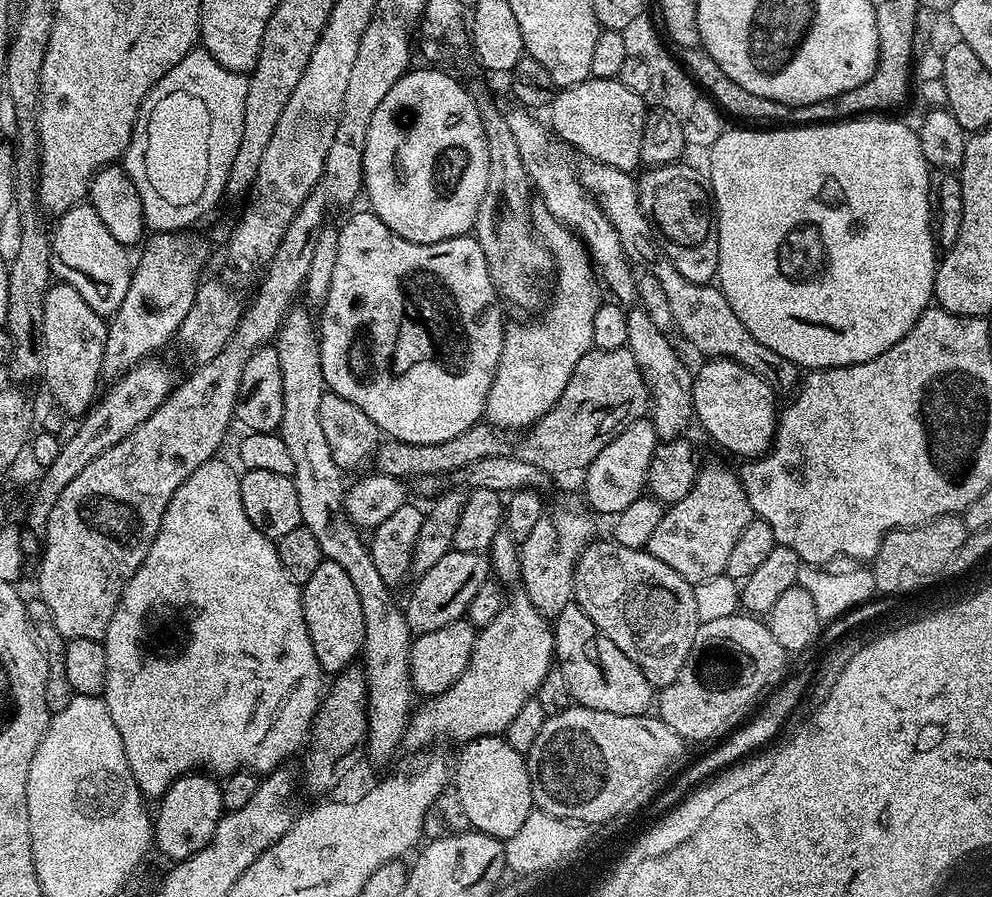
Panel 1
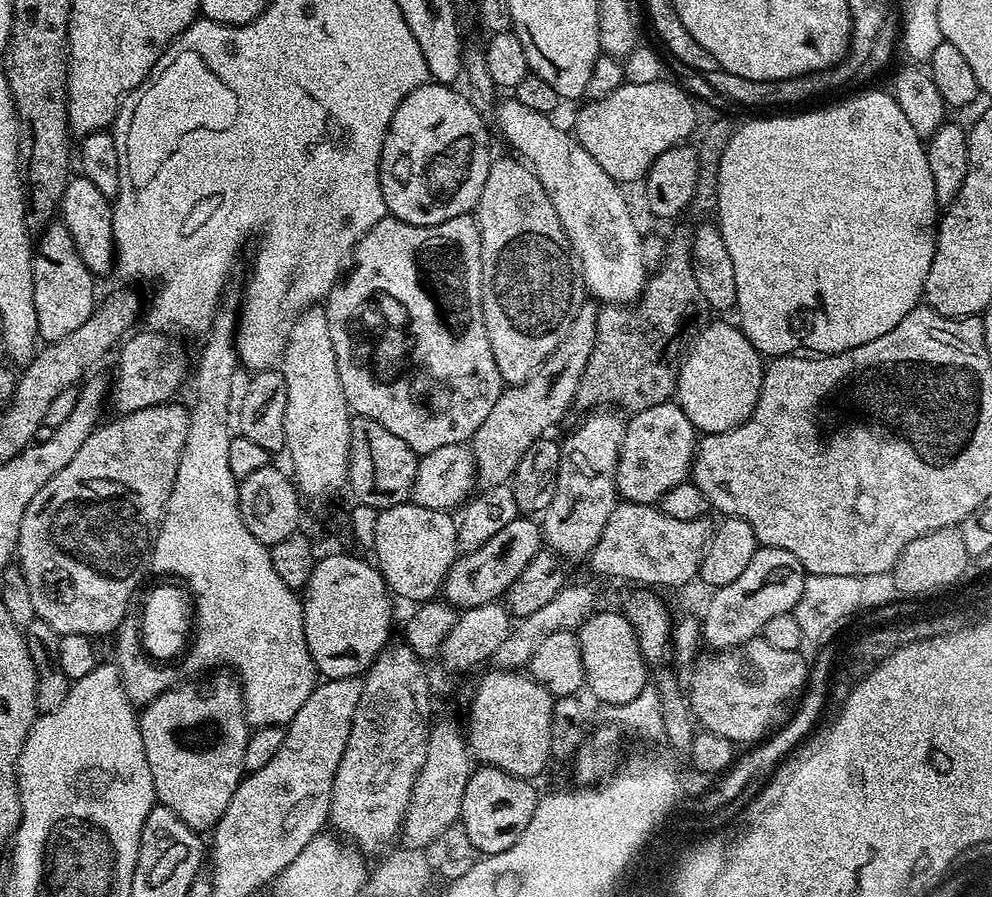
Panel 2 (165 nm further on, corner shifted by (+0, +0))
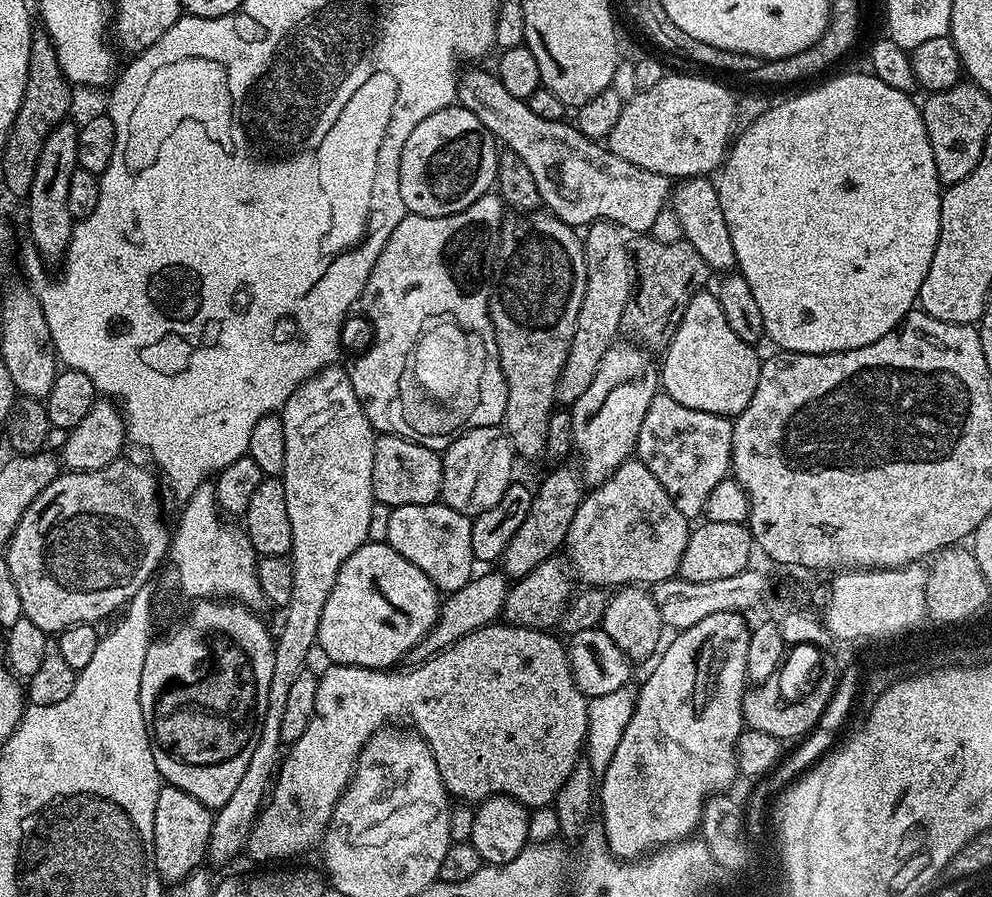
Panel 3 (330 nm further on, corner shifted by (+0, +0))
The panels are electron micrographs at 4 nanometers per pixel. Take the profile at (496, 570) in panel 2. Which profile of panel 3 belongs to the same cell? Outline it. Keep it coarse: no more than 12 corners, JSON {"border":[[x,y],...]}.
{"border":[[556,466],[506,546],[502,571],[530,574],[564,546],[582,499],[575,467]]}

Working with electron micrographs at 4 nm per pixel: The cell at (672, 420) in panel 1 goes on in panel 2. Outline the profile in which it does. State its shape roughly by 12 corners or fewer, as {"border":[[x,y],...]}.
{"border":[[515,98],[495,127],[542,182],[605,305],[646,283],[621,185],[571,131]]}

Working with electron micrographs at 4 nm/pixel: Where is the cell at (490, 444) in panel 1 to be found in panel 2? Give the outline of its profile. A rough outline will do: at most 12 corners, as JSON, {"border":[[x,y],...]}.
{"border":[[691,239],[631,306],[600,308],[575,407],[669,403],[709,323]]}

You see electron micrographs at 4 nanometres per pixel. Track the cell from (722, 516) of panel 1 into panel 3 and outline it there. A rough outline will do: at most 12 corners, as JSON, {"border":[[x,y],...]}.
{"border":[[640,459],[581,499],[563,546],[581,585],[679,573],[689,517]]}

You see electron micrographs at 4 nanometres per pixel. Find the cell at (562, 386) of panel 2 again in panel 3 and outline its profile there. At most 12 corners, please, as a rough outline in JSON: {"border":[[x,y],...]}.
{"border":[[583,233],[586,294],[557,401],[594,382],[634,291],[625,233]]}

